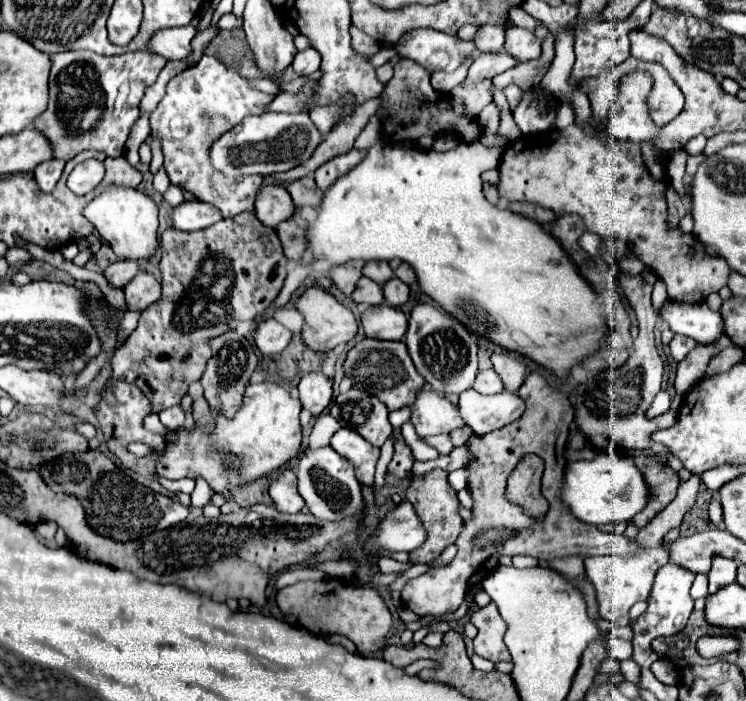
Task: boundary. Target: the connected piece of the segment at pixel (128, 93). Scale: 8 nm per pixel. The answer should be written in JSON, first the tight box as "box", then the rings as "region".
{"box":[34,51,166,161],"region":[[[64,51],[50,55],[50,59],[50,101],[46,111],[34,119],[34,127],[50,141],[54,159],[70,161],[84,149],[96,149],[110,157],[120,157],[124,153],[124,143],[130,135],[130,129],[140,117],[138,103],[144,97],[146,87],[156,81],[158,73],[166,65],[166,59],[150,55],[146,51],[132,51],[116,57],[102,57],[94,51]]]}

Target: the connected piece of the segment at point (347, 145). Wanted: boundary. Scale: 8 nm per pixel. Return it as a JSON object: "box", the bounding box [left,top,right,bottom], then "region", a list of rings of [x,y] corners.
{"box":[274,99,382,183],"region":[[[380,99],[366,101],[366,105],[362,105],[362,109],[354,111],[354,117],[350,117],[350,121],[340,121],[338,125],[332,127],[332,131],[326,135],[326,139],[318,145],[318,149],[312,153],[312,157],[306,163],[298,165],[294,171],[286,171],[286,173],[280,173],[280,175],[274,175],[276,181],[278,183],[290,183],[290,181],[296,181],[300,177],[306,177],[306,175],[314,173],[320,165],[324,165],[328,159],[350,151],[354,141],[356,141],[356,137],[366,127],[368,119],[372,115],[376,115],[378,105],[382,105]]]}

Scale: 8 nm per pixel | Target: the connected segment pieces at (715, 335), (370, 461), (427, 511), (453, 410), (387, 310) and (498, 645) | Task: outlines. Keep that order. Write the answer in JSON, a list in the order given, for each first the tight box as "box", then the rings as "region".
[{"box":[662,299,724,345],"region":[[[670,299],[662,307],[662,319],[674,333],[692,337],[698,345],[716,345],[724,335],[724,325],[720,313],[708,309],[706,303],[682,305]]]},{"box":[330,427,380,487],"region":[[[342,427],[340,431],[336,431],[330,445],[336,449],[336,453],[352,461],[356,477],[362,485],[370,487],[374,483],[374,469],[380,449],[374,449],[374,445],[370,445],[364,437],[354,433],[354,429],[350,427]]]},{"box":[406,469,462,563],"region":[[[436,469],[432,471],[430,475],[426,477],[412,477],[412,483],[410,487],[406,489],[406,501],[410,501],[420,517],[420,521],[426,525],[426,543],[422,545],[422,549],[416,549],[414,553],[410,553],[410,561],[414,563],[432,563],[448,545],[456,543],[458,535],[462,533],[462,517],[460,517],[460,501],[456,497],[456,491],[450,487],[448,483],[448,473],[442,471],[442,469]]]},{"box":[410,389,466,437],"region":[[[422,389],[416,401],[410,405],[410,411],[412,411],[410,423],[414,425],[420,437],[452,433],[454,429],[466,425],[458,411],[458,405],[444,395],[438,395],[436,391]]]},{"box":[362,305,408,341],"region":[[[376,305],[370,307],[362,315],[362,327],[368,337],[372,339],[386,339],[386,341],[400,341],[406,335],[408,319],[406,315],[388,305]]]},{"box":[470,603,510,663],"region":[[[494,603],[476,609],[470,615],[470,623],[478,629],[478,635],[474,639],[474,653],[492,661],[492,663],[500,663],[500,661],[510,661],[510,653],[504,645],[504,633],[508,629],[506,621],[502,619],[502,615],[498,613],[498,607]]]}]

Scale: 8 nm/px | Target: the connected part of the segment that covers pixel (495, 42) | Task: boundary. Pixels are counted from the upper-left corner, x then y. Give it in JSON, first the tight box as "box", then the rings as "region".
{"box":[474,25,506,53],"region":[[[482,25],[474,37],[474,43],[482,53],[486,51],[500,51],[504,47],[506,29],[498,25]]]}

